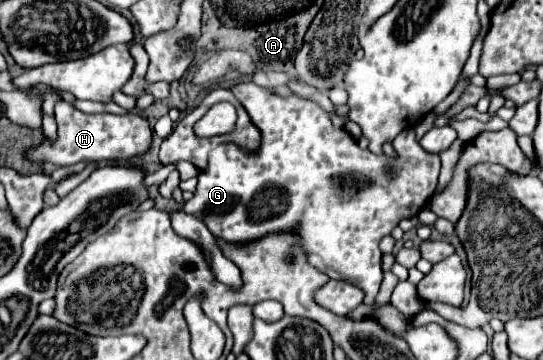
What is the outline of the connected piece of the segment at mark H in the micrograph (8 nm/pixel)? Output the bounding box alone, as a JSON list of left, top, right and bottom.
[25,102,151,166]

